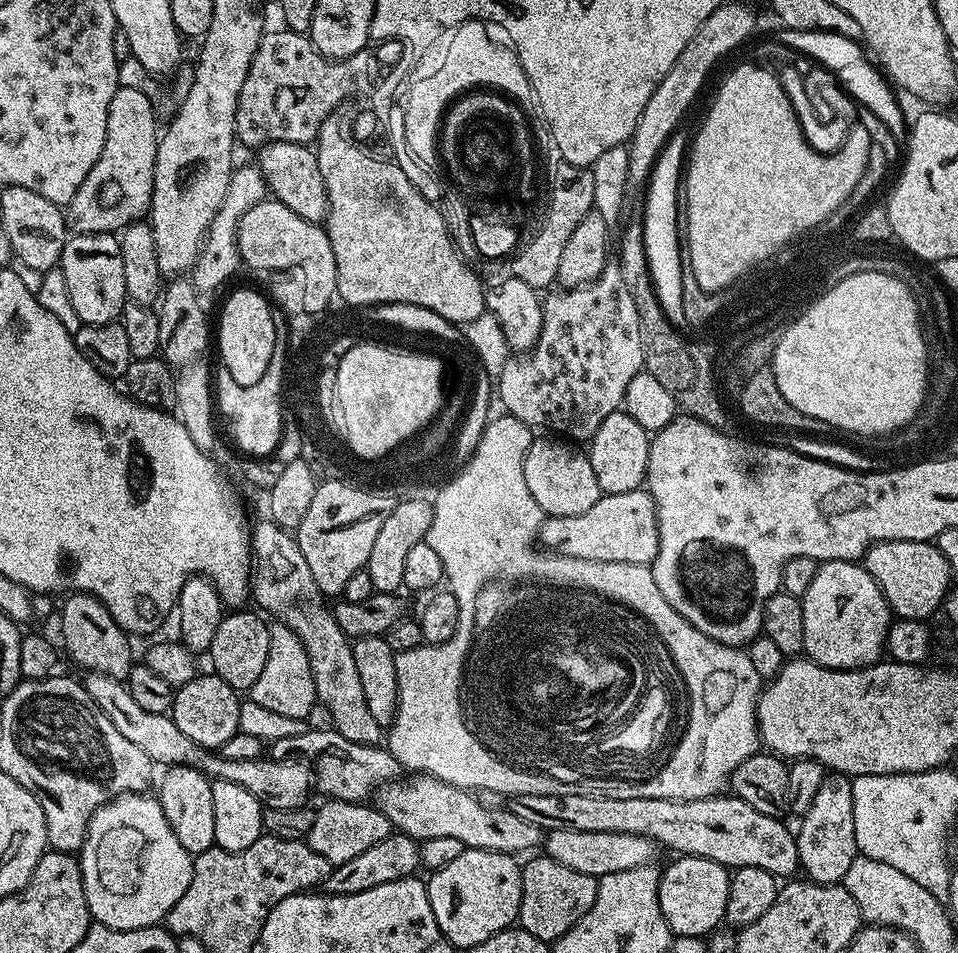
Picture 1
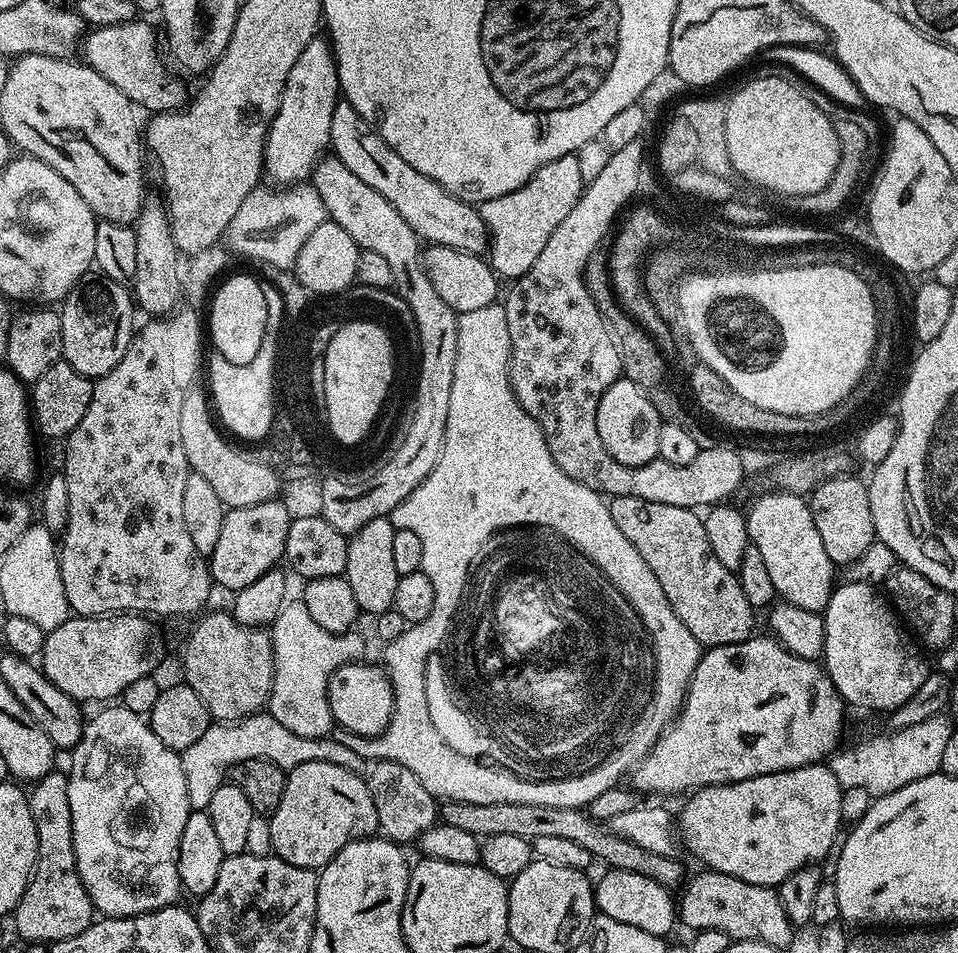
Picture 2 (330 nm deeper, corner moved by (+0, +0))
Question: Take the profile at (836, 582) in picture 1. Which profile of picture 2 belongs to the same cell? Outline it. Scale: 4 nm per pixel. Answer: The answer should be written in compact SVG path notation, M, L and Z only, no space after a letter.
M771 491L754 501L752 509L747 509L749 541L758 546L774 581L776 595L783 603L823 613L838 580L837 565L822 547L822 537L818 534L818 526L814 526L809 501L789 492Z

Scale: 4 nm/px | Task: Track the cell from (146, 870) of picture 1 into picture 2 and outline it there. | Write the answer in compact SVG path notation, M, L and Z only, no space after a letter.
M104 706L96 717L89 719L84 726L84 737L78 741L72 756L72 769L67 769L68 797L70 798L70 818L72 819L72 841L78 874L86 886L86 894L90 894L93 909L104 918L126 918L140 916L143 912L153 912L177 903L176 895L181 895L182 885L178 874L178 846L182 838L182 826L186 826L190 807L187 796L186 774L183 773L181 753L162 746L158 734L148 724L147 719L123 706Z

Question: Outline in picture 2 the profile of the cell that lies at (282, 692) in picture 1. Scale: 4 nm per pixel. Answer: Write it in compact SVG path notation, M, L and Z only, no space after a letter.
M289 599L278 614L278 618L270 625L272 638L272 692L268 695L267 711L282 726L286 726L291 733L300 738L322 739L327 737L334 728L330 702L328 701L328 683L330 678L343 666L361 659L364 652L364 640L356 633L349 630L339 634L330 630L322 630L314 618L310 618L310 610L306 610L303 599Z

